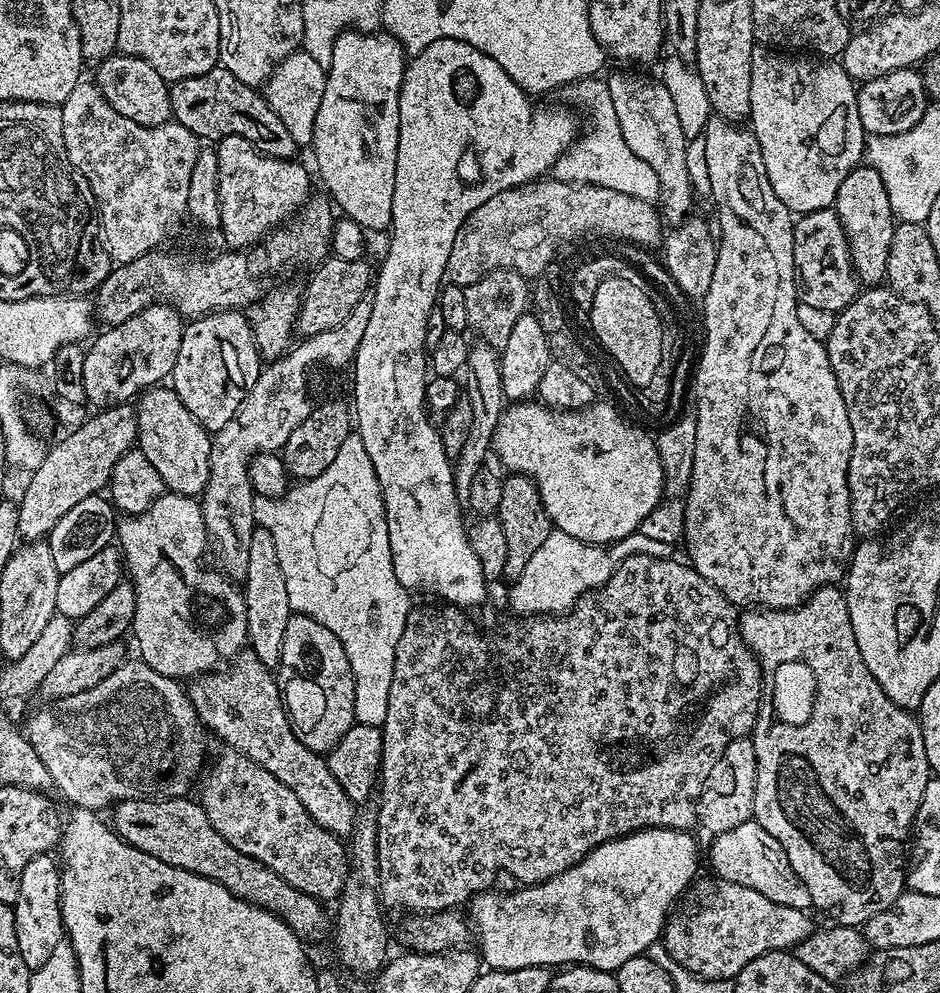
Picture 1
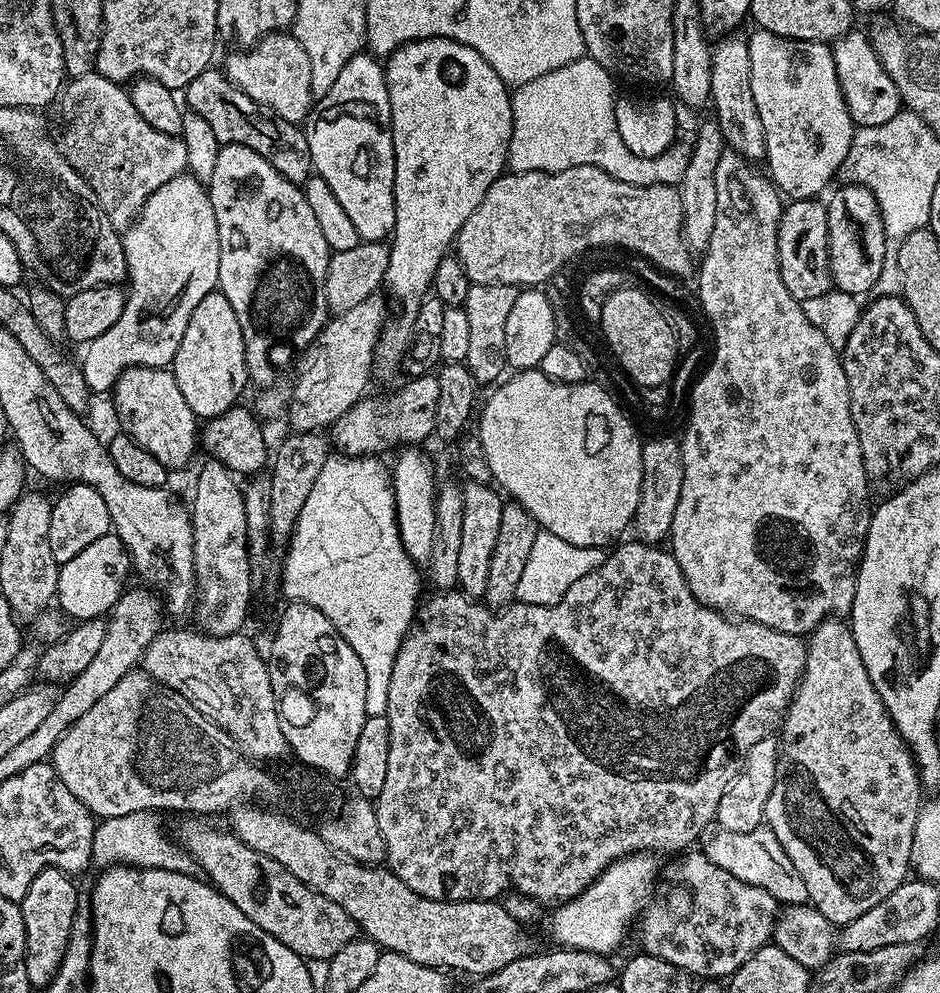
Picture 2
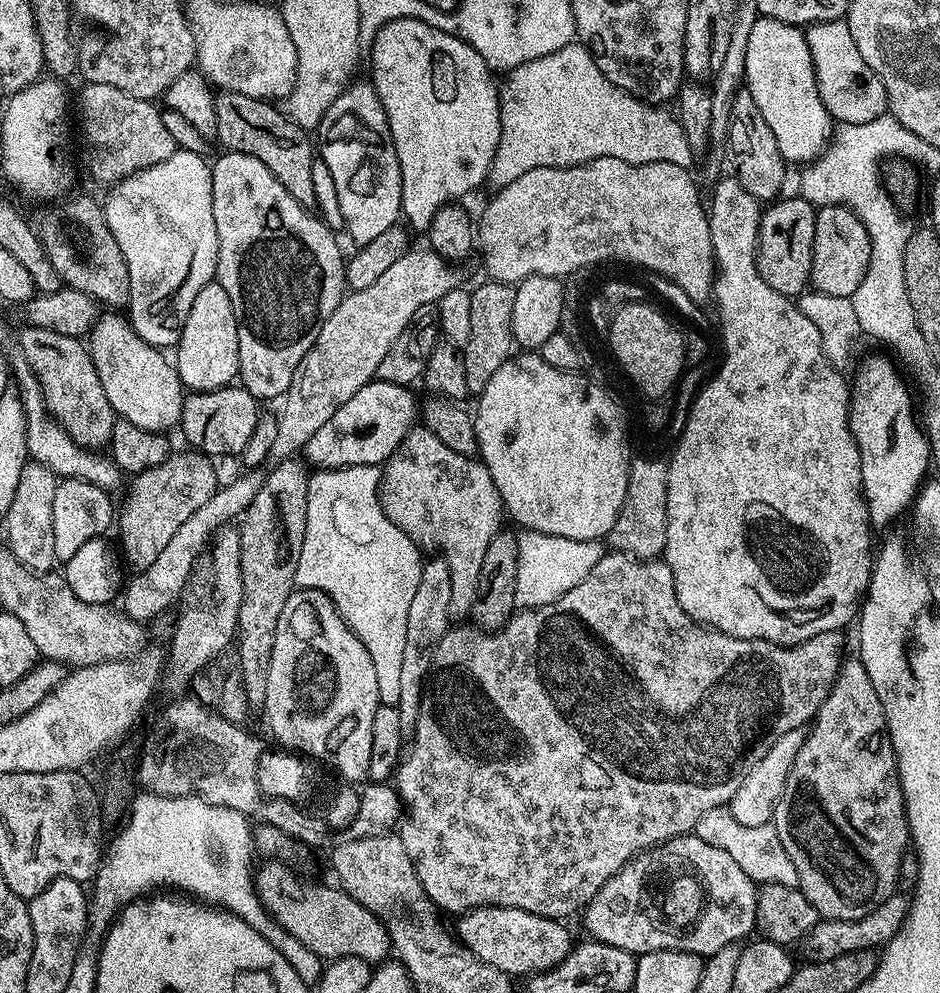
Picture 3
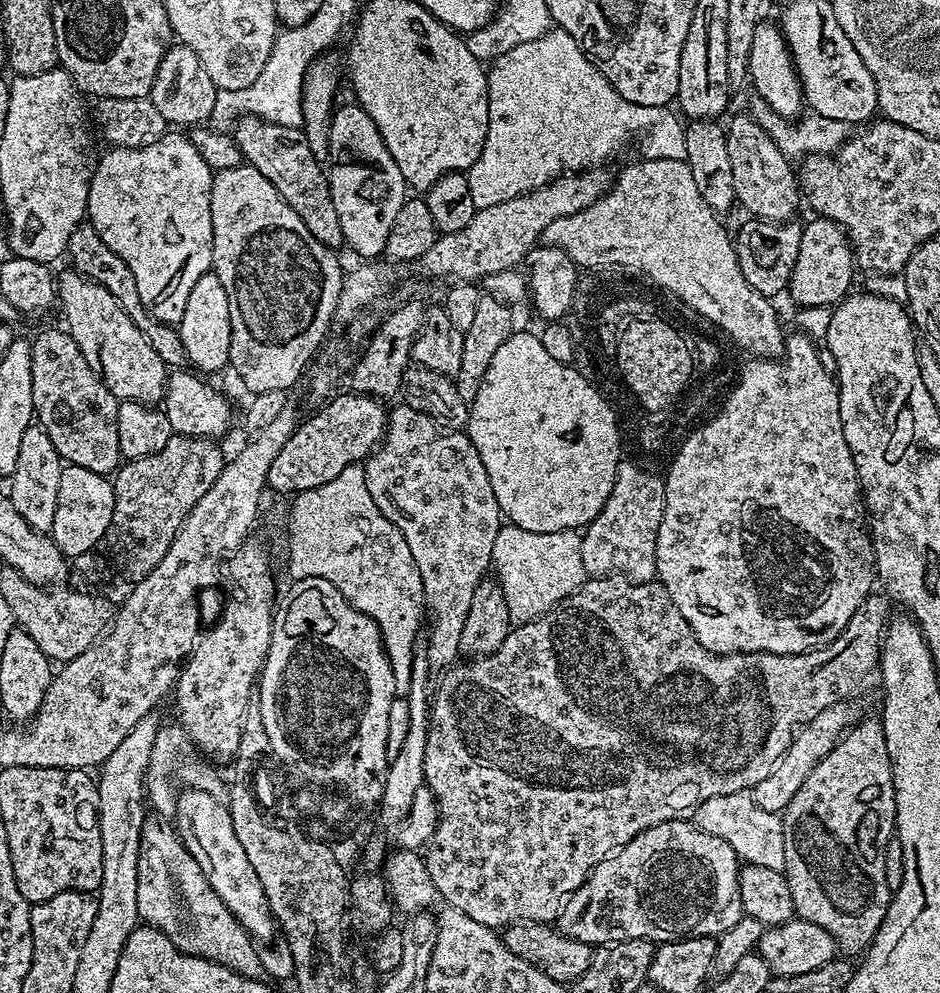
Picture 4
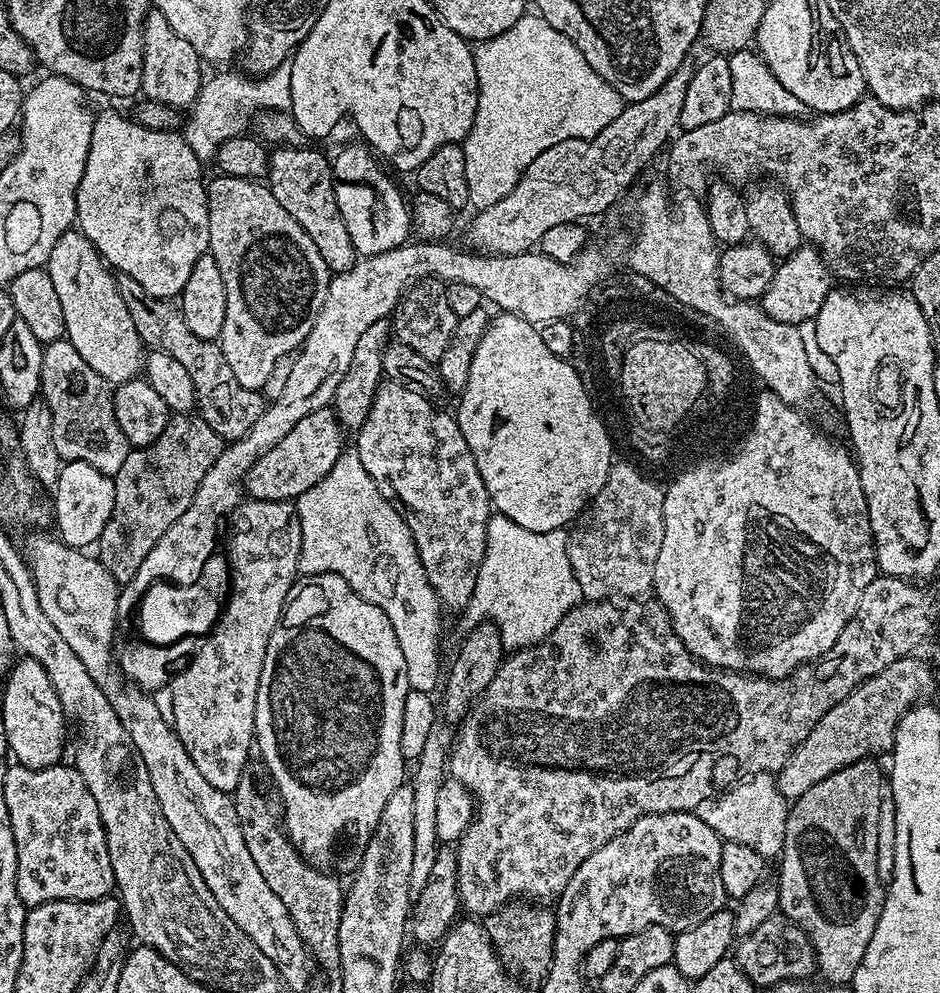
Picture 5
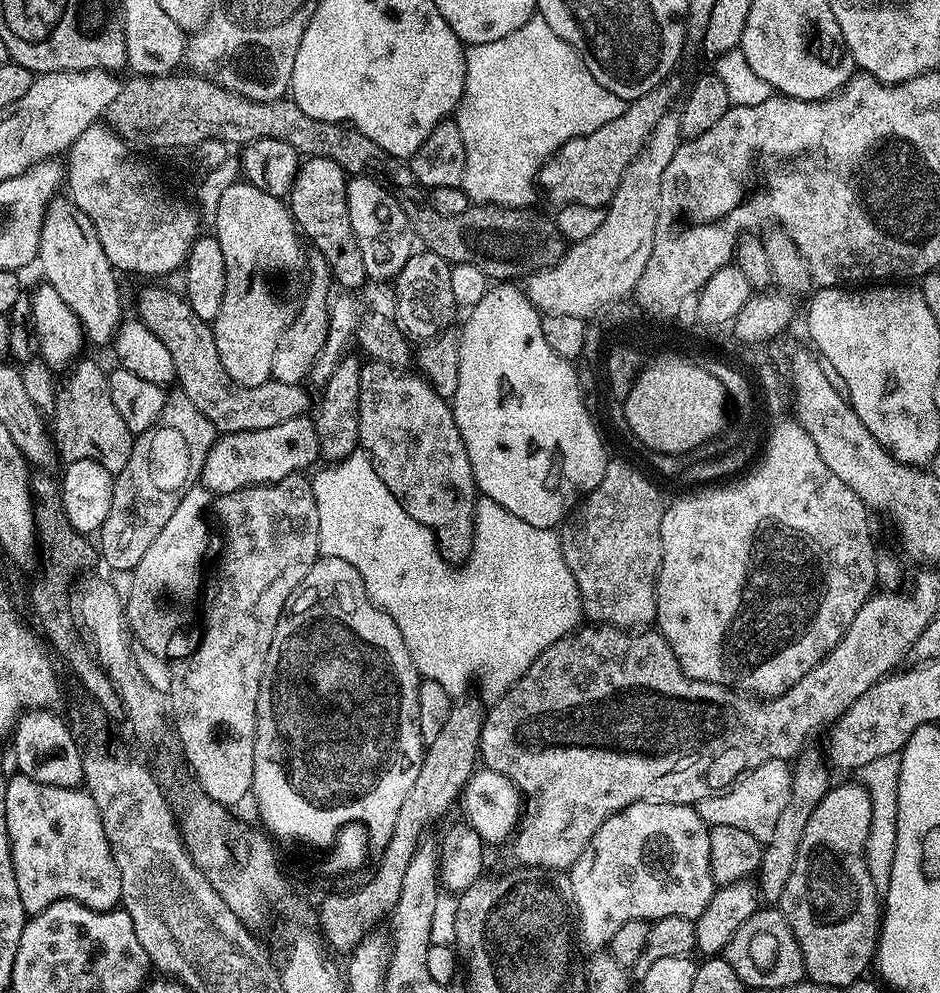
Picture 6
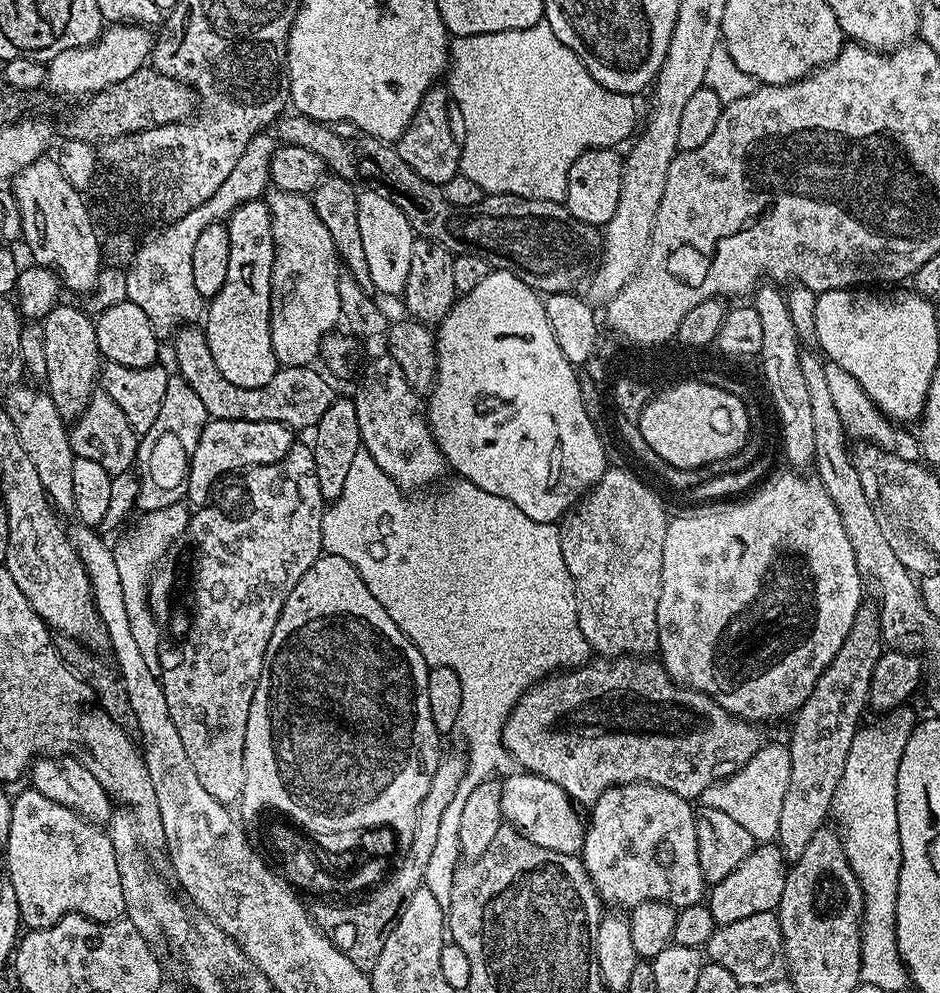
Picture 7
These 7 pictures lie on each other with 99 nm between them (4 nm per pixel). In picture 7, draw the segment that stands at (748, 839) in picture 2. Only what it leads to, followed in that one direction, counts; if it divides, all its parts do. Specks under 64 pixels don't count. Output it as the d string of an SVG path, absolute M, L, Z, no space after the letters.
M764 742L737 772L706 786L698 800L703 807L723 810L730 818L735 818L758 842L772 842L778 834L778 818L782 814L786 786L790 786L790 750L787 743Z

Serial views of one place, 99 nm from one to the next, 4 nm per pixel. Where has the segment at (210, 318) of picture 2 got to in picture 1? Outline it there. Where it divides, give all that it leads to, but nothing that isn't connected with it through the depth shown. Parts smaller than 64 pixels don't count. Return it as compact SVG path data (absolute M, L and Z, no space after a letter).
M240 310L211 312L184 324L170 387L196 421L208 433L215 434L238 414L238 406L242 406L250 386L258 382L261 367L260 351L256 349L247 315Z

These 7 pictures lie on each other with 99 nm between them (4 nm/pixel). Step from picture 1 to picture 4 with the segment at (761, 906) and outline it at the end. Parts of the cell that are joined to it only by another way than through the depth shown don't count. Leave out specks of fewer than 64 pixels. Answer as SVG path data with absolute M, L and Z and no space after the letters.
M691 819L658 822L658 826L642 830L626 846L594 866L582 886L564 904L558 921L560 933L593 946L611 946L624 940L667 942L703 936L718 938L745 916L738 890L741 867L730 842L706 834Z

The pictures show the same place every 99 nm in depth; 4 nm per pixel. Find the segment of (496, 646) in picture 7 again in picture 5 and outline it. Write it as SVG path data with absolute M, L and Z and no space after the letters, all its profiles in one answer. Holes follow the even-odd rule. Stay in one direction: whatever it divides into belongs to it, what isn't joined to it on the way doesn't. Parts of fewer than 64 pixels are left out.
M346 450L340 455L338 462L334 462L334 470L330 470L330 474L322 478L322 482L310 486L310 490L296 497L294 503L302 526L300 568L303 575L335 572L337 576L346 578L355 595L366 598L366 602L374 602L377 610L386 614L390 626L394 626L398 646L402 648L402 658L406 658L403 667L406 670L409 689L414 692L435 693L435 688L437 691L442 680L439 652L442 615L440 599L436 597L436 591L426 578L426 570L422 570L416 543L410 534L410 526L406 526L400 511L386 498L382 498L378 486L374 486L374 478L366 474L362 458L358 458L355 450ZM493 514L488 519L488 537L486 538L486 554L482 558L480 567L480 583L478 585L478 604L480 600L481 617L487 618L500 628L500 637L505 649L519 650L531 648L562 618L571 608L581 603L582 597L578 578L574 578L574 570L570 566L568 557L568 534L565 529L550 530L549 532L535 532L526 530L526 526L518 526L510 518Z

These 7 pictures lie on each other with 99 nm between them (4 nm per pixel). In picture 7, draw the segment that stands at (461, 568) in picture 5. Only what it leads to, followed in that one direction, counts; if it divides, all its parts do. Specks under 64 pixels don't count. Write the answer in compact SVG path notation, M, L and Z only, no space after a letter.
M381 354L365 366L354 399L361 445L401 490L424 488L446 472L444 455L428 425L425 401L406 382L406 374L392 356Z

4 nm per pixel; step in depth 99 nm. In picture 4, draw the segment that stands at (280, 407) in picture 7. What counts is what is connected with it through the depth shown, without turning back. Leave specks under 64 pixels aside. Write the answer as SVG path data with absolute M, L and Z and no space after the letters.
M87 222L79 224L70 238L66 256L67 259L72 259L71 267L75 271L106 286L106 290L110 290L110 294L114 294L114 298L120 303L122 310L126 310L126 314L136 323L138 330L144 332L150 346L154 346L154 350L162 357L165 365L180 366L185 363L184 346L179 331L173 325L159 324L157 320L153 320L149 316L140 301L138 282L134 282L134 274L130 274L130 266L126 266L126 262L122 262L122 258L118 254L114 254L114 250L110 250L110 246L106 246L106 242L102 242L98 230L94 230L92 225Z

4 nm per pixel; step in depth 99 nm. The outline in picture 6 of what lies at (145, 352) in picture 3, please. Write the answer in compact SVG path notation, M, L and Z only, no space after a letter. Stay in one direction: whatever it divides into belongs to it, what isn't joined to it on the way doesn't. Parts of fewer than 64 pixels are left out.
M53 199L44 211L44 225L40 235L38 265L44 271L43 279L74 310L78 322L84 328L84 338L89 345L111 345L116 329L122 319L120 313L120 284L118 273L106 258L106 250L102 250L102 242L98 242L98 230L94 230L94 222L78 210L71 199Z

